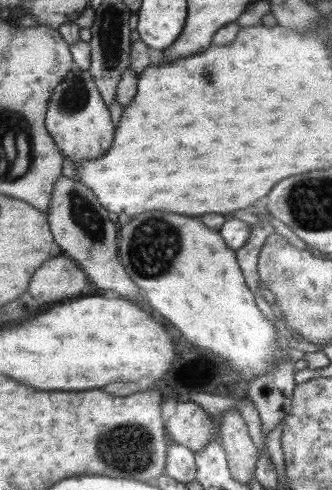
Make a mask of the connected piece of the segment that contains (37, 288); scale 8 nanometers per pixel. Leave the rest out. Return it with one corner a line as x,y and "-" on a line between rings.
65,255
54,256
32,274
28,292
44,302
58,302
80,294
88,284
88,276
81,267

